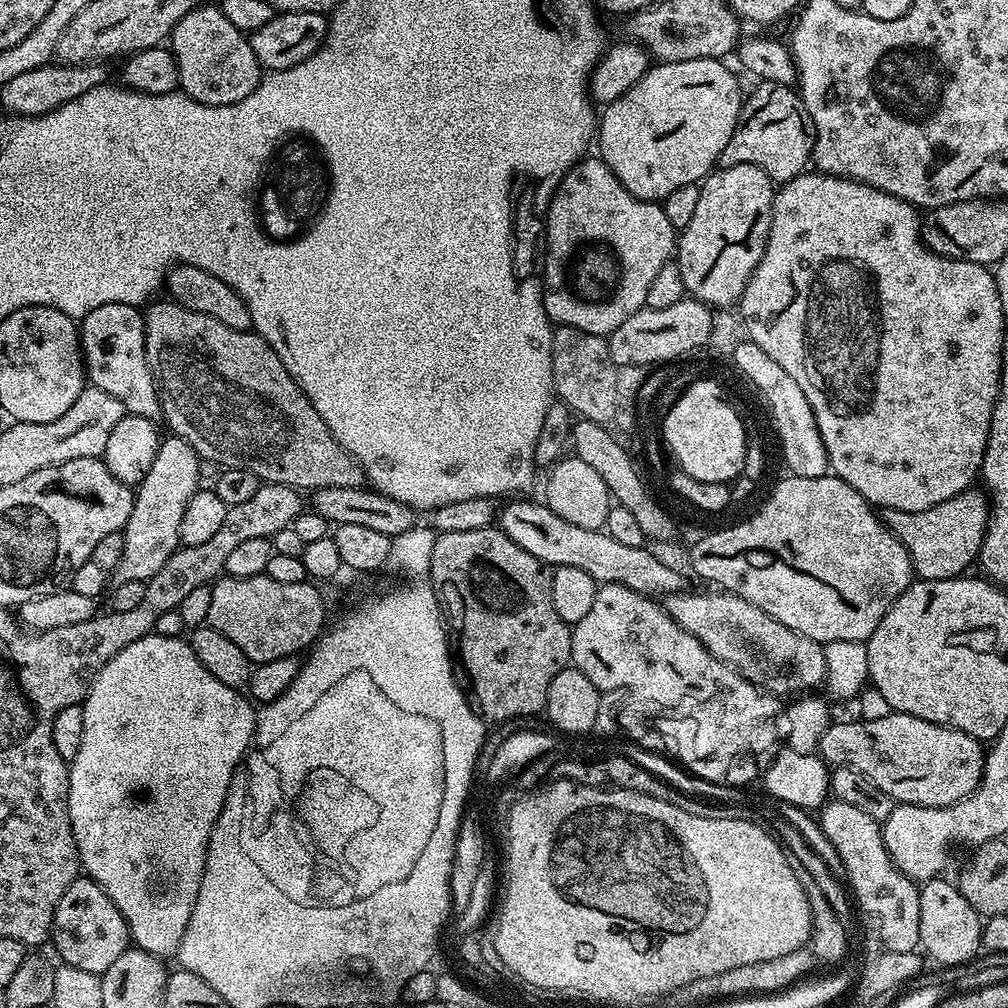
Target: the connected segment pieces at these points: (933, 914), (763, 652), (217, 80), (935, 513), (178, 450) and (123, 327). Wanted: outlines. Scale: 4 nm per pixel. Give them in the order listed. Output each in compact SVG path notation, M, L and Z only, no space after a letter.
M945 878L925 880L920 889L920 944L942 964L964 964L982 948L982 917L962 898L959 887Z
M681 590L671 593L667 597L666 607L668 613L674 618L674 622L678 622L678 626L682 626L682 630L694 634L694 638L698 638L702 642L702 646L706 646L706 650L710 650L710 654L714 654L714 658L726 662L735 668L745 680L757 684L765 692L781 698L816 690L819 684L821 687L825 683L826 658L823 647L816 641L782 626L782 622L770 618L770 614L766 614L766 610L758 610L758 606L746 602L741 596L734 596L731 592L723 590L708 591L712 592Z
M204 2L181 18L171 32L170 49L177 60L179 91L203 104L226 106L242 102L262 79L248 36L233 26L215 3Z
M979 487L965 490L961 496L938 502L930 510L907 512L893 508L881 508L878 515L906 546L910 554L912 571L922 580L954 580L969 571L968 564L977 563L980 547L988 529L990 501Z
M171 434L165 435L158 446L158 454L150 470L141 478L132 498L130 518L124 524L122 535L122 558L114 569L116 584L152 580L158 570L162 570L166 558L181 547L180 527L182 514L190 498L201 487L200 467L202 461L198 453L182 438Z
M134 304L98 306L98 310L90 310L79 321L78 331L87 379L95 387L106 390L106 394L118 398L127 415L155 421L160 416L160 399L146 362L141 309Z

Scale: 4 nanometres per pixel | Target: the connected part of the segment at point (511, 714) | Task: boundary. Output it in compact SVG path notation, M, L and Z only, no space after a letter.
M493 526L482 530L454 530L453 532L439 533L432 547L427 575L430 577L432 589L437 594L443 593L445 584L452 591L453 598L460 603L460 660L464 663L464 672L468 675L469 682L472 683L470 696L479 715L485 721L491 722L491 720L516 720L519 716L532 716L535 712L543 713L548 703L550 682L554 682L554 674L569 667L572 659L572 630L569 624L562 622L562 618L558 618L558 610L554 610L554 602L550 598L552 573L549 565L534 558L534 554L526 554L526 550L522 550L522 546L518 546L518 542L514 542L508 537L499 526Z

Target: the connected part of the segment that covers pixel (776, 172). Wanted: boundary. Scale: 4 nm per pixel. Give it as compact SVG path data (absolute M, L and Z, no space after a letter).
M760 82L757 85L743 101L734 134L720 155L719 167L749 164L766 170L773 182L792 180L809 167L816 127L795 87L774 82Z

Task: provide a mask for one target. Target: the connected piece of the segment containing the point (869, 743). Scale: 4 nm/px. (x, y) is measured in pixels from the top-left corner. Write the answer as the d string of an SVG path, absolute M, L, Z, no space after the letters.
M891 711L884 718L869 721L854 718L841 724L829 723L820 739L818 755L829 766L858 770L878 790L886 790L896 804L945 808L965 800L980 785L986 752L981 741L962 730Z

